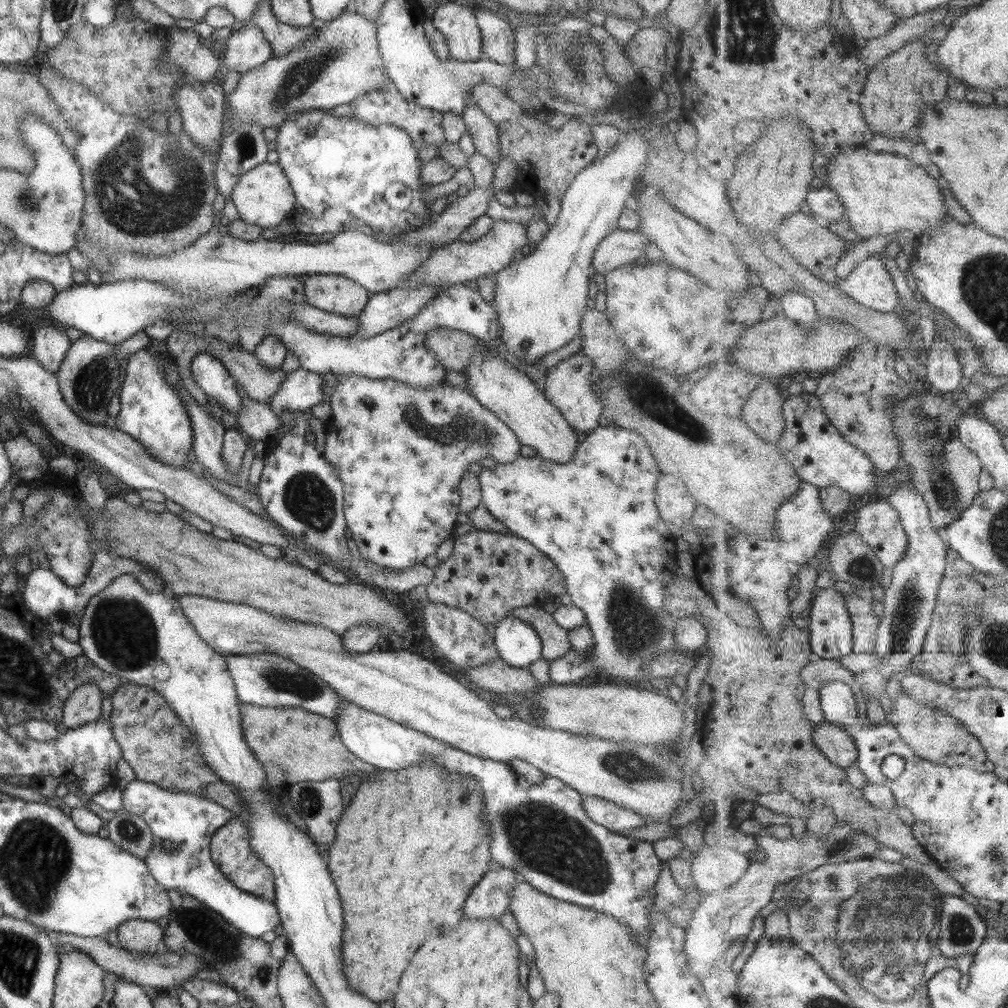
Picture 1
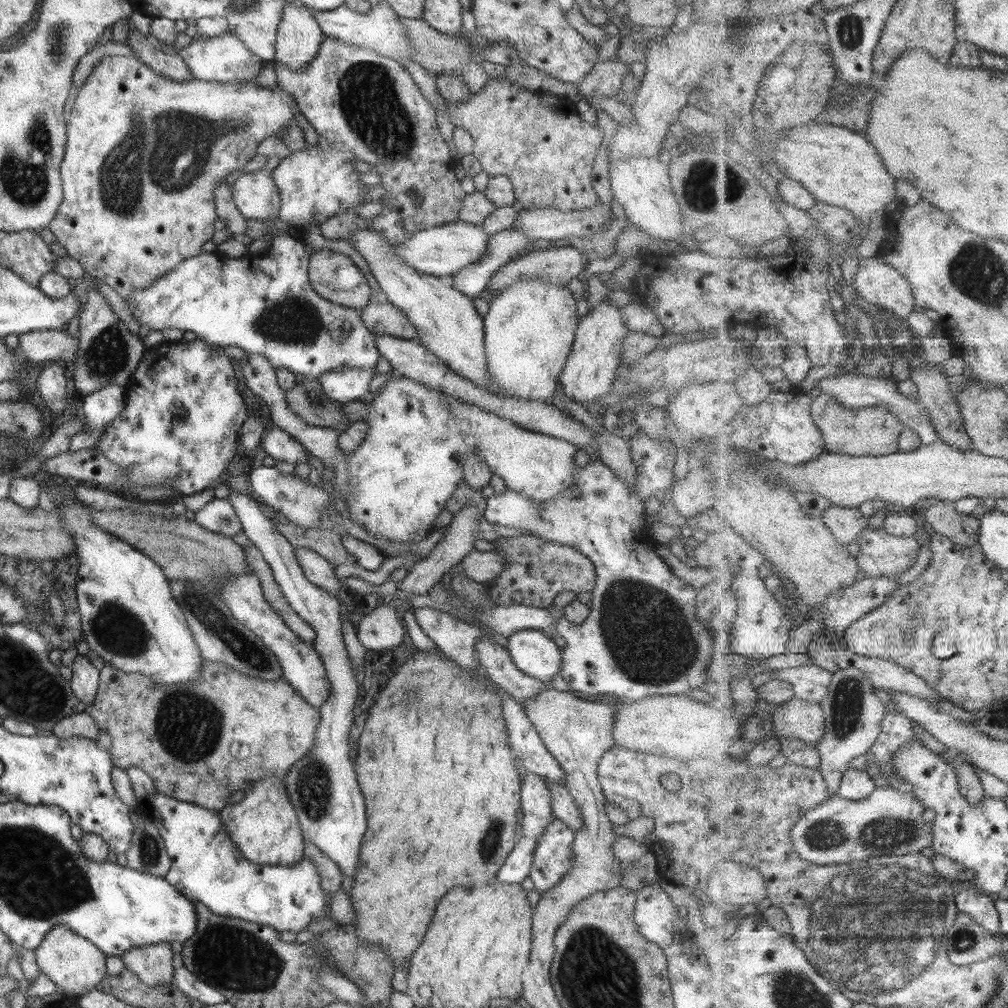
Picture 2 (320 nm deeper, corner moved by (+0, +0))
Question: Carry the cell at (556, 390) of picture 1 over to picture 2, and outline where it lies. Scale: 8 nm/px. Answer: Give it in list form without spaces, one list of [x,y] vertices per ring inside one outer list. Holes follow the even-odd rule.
[[[605,301],[591,307],[588,315],[579,318],[570,354],[558,376],[558,383],[567,396],[581,402],[586,410],[610,389],[611,379],[621,363],[622,342],[628,331],[620,310]]]

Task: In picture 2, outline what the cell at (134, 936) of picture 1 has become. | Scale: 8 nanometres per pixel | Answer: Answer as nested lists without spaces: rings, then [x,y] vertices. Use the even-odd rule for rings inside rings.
[[[165,942],[132,948],[120,956],[124,968],[135,974],[147,986],[173,983],[173,963],[170,945]]]

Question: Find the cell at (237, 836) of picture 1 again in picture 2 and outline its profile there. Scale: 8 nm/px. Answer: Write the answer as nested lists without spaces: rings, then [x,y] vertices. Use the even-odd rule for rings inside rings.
[[[259,778],[253,781],[243,790],[241,801],[229,802],[218,813],[229,840],[237,845],[239,852],[249,862],[291,866],[303,858],[305,841],[283,779]]]

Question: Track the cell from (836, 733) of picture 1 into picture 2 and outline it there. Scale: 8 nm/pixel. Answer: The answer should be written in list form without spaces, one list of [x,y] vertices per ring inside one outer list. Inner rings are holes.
[[[796,697],[778,706],[772,722],[776,736],[803,740],[814,747],[827,734],[827,720],[820,704]]]

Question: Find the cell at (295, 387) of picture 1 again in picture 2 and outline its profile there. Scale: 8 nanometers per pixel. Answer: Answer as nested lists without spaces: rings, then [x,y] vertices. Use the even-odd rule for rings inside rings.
[[[357,368],[335,369],[320,374],[316,379],[322,391],[341,404],[360,399],[369,392],[369,382],[377,372]]]

